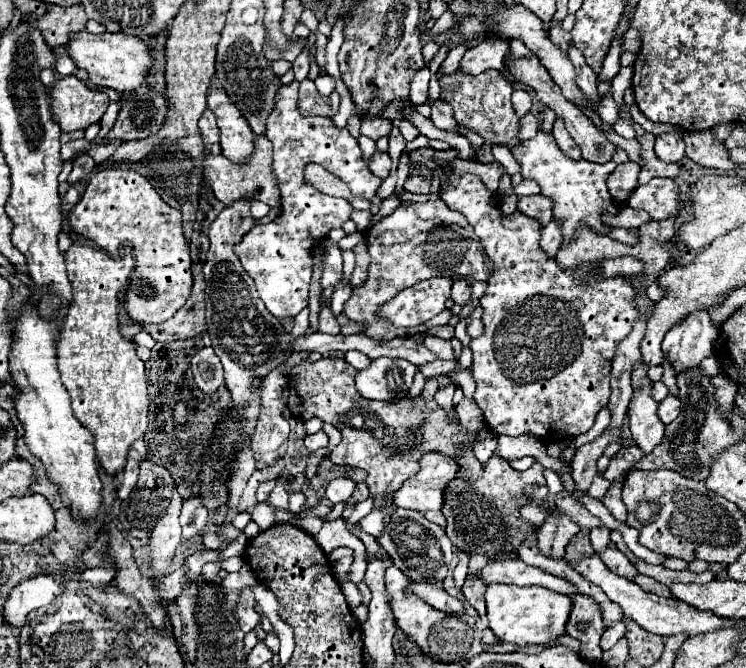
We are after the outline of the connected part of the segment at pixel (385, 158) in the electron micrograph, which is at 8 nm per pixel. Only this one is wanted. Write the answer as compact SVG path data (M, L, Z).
M377 150L377 152L373 154L371 162L369 162L369 170L371 170L377 178L385 180L385 178L389 176L389 170L391 170L391 158L389 158L389 154Z

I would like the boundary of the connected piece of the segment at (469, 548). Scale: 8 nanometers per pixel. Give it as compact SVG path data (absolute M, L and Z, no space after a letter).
M489 458L485 464L485 474L477 482L465 482L463 478L455 478L455 482L447 488L447 498L443 506L443 514L447 518L447 536L453 546L463 552L485 552L489 556L501 552L517 552L517 546L525 540L527 532L535 526L525 522L519 516L519 504L527 504L525 498L531 484L545 484L543 466L535 462L529 470L517 472L509 466L509 462L501 458Z

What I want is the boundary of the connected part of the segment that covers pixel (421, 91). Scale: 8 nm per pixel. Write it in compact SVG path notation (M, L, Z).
M427 66L415 72L415 78L411 80L411 94L409 94L409 100L413 104L423 104L427 100L427 84L429 84L429 78L431 78L431 72L429 72Z

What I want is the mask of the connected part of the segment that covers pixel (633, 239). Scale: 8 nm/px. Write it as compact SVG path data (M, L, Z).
M609 228L609 238L617 240L617 242L623 242L623 244L629 244L629 246L639 244L639 238L635 234L631 234L629 230L623 230L623 228Z

